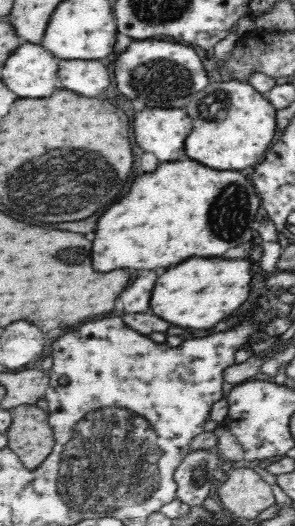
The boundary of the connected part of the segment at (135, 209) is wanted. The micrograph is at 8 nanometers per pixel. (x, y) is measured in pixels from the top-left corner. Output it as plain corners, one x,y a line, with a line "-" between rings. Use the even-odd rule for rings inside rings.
194,160
166,162
156,172
140,174
130,192
98,220
92,248
94,270
154,270
190,256
220,256
230,248
250,244
262,206
246,178
236,170
212,170

